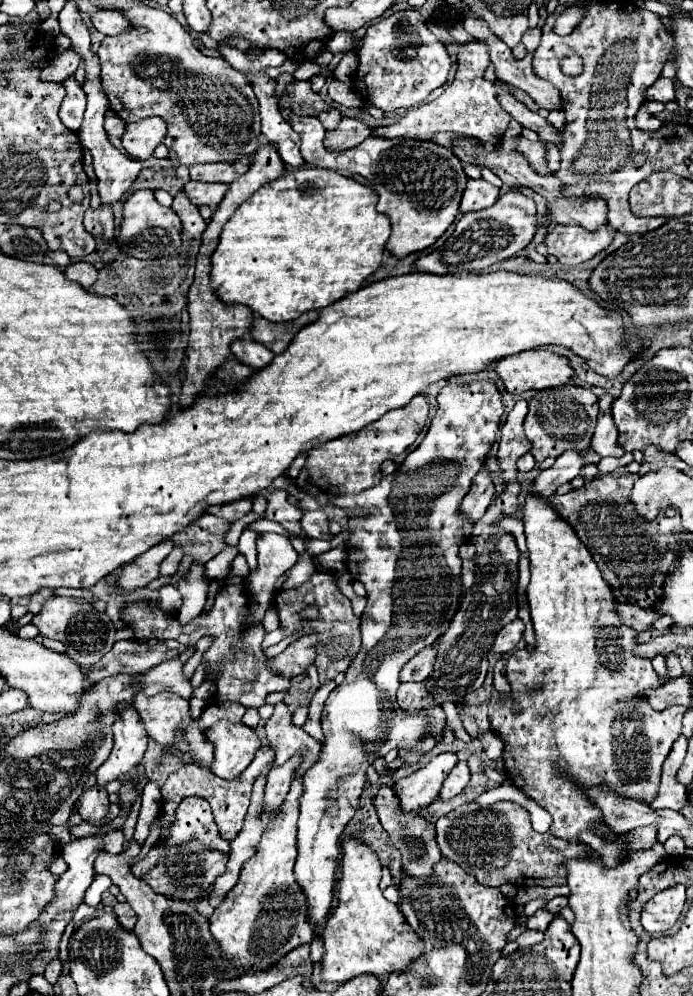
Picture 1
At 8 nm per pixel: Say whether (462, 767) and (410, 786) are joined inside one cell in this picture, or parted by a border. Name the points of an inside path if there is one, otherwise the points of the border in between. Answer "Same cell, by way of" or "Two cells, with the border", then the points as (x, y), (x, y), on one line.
Two cells, with the border (438, 799), (442, 784), (446, 781), (452, 768), (455, 768), (459, 762)

